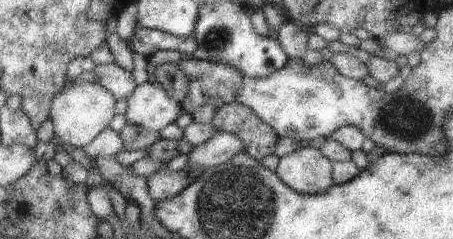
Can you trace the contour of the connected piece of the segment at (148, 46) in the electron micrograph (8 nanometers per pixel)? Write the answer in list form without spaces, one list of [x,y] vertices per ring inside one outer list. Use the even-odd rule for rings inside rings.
[[[136,27],[129,41],[130,48],[146,59],[155,52],[179,52],[185,57],[196,56],[198,43],[193,36],[183,37],[163,30]]]

